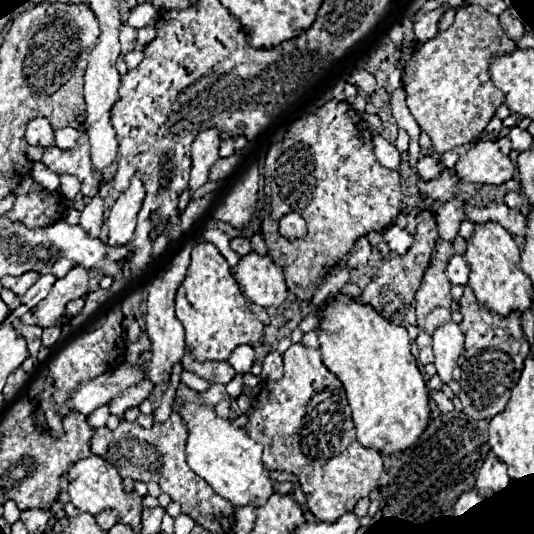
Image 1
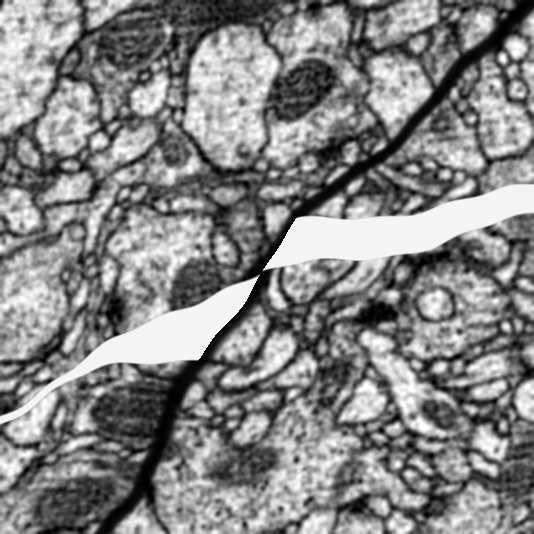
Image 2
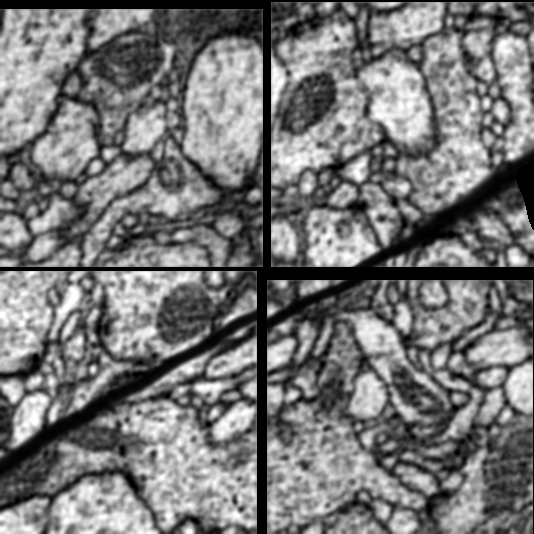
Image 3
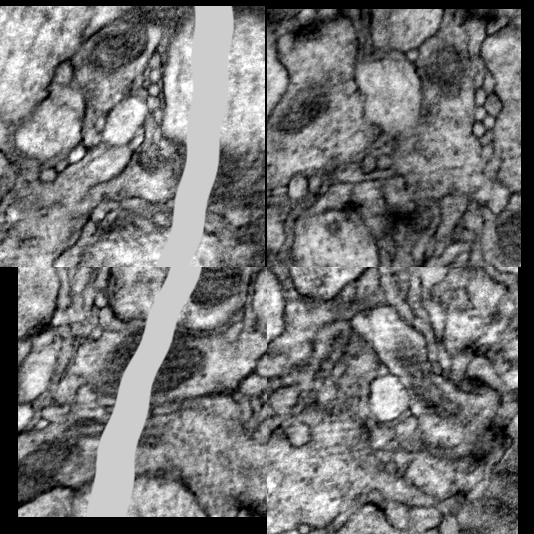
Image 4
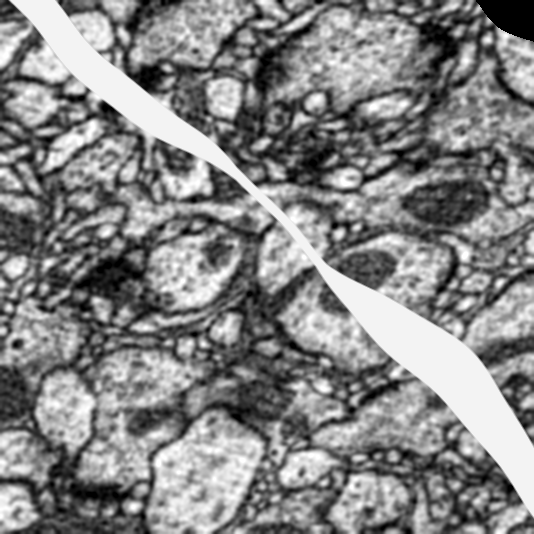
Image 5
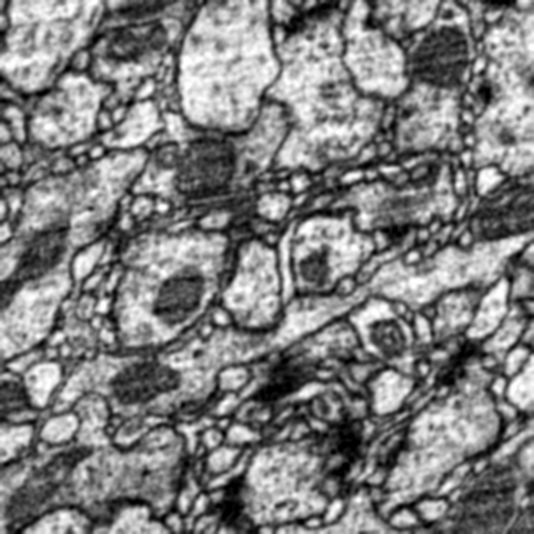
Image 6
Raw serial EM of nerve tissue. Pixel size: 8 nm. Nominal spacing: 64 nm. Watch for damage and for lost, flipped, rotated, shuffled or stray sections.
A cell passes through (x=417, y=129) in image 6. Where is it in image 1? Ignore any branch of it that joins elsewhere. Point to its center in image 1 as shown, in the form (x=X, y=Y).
(x=155, y=455)

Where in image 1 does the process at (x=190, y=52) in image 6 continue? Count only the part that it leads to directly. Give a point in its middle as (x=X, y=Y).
(x=387, y=397)

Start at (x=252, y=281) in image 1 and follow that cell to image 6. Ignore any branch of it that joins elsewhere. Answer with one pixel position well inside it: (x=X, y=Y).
(x=273, y=206)

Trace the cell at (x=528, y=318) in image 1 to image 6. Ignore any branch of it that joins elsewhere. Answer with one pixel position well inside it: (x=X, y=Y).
(x=81, y=61)

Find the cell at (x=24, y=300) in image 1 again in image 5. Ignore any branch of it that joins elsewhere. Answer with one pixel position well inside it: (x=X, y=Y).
(x=74, y=86)

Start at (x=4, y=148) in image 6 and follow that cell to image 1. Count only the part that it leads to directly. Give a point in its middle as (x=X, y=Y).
(x=514, y=221)

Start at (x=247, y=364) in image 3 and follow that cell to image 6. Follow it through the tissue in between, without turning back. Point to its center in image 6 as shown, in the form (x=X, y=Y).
(x=233, y=379)

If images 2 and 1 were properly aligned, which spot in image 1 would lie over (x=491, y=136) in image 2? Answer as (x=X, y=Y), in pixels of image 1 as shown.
(x=106, y=472)

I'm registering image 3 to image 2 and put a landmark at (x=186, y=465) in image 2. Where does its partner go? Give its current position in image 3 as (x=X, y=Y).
(x=177, y=452)

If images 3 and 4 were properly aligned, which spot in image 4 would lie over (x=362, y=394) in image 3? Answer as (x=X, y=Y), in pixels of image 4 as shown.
(x=380, y=397)

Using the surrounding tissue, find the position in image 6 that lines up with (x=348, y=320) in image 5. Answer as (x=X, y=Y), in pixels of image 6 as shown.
(x=165, y=270)

